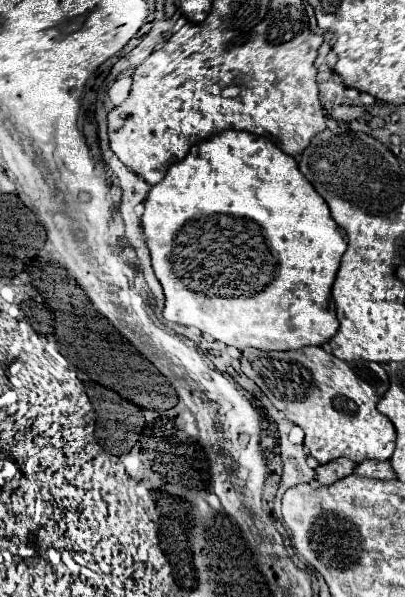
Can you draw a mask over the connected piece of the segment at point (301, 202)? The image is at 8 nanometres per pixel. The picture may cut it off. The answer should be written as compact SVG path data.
M226 129L222 133L216 133L200 143L196 143L190 153L170 165L166 177L154 185L144 201L144 215L142 215L142 229L148 237L148 249L152 255L152 267L158 277L158 281L164 287L166 305L164 305L164 319L170 323L180 323L186 327L196 327L202 333L214 337L216 341L222 341L226 345L232 345L240 351L254 347L260 351L290 351L290 349L302 349L310 345L324 345L328 343L334 333L338 331L338 319L336 319L336 307L332 305L332 283L336 277L336 271L340 267L340 257L348 247L348 241L344 239L338 223L332 219L326 201L316 193L316 189L310 185L310 181L304 179L304 175L298 171L296 161L282 153L272 141L266 137L256 137L246 131L234 131Z

